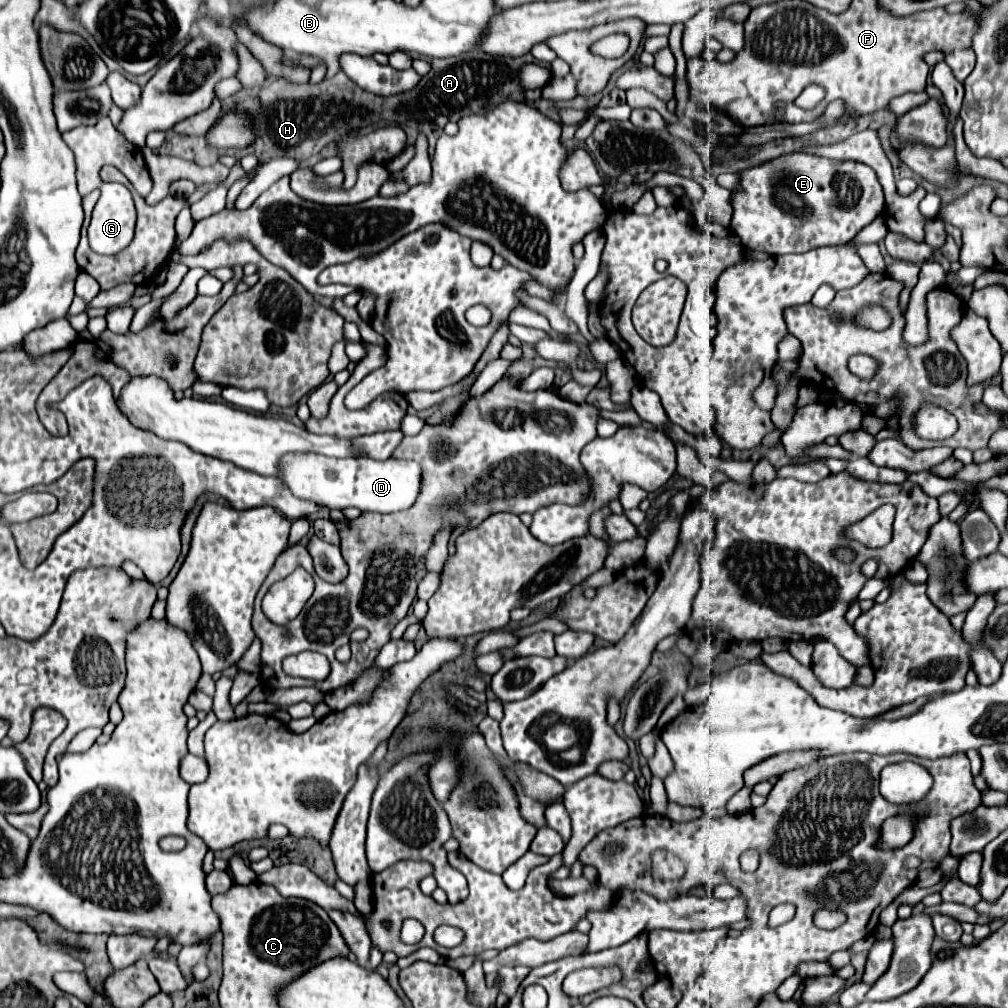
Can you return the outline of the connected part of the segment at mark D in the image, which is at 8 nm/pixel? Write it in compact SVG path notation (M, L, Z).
M285 453L277 465L277 479L281 479L287 489L305 501L315 501L329 509L357 507L359 511L375 513L395 513L409 509L415 503L421 467L415 461L405 459L331 459L317 453Z

